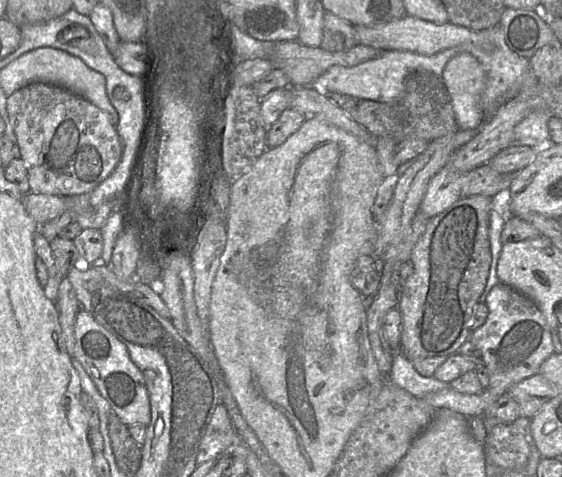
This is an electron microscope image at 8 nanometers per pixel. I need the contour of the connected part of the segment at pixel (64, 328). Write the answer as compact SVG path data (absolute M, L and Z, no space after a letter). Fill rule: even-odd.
M67 277L63 278L59 284L58 296L55 304L58 310L58 318L66 352L71 358L74 356L75 349L75 318L78 311L82 308L80 308L80 304L76 298L76 293Z

